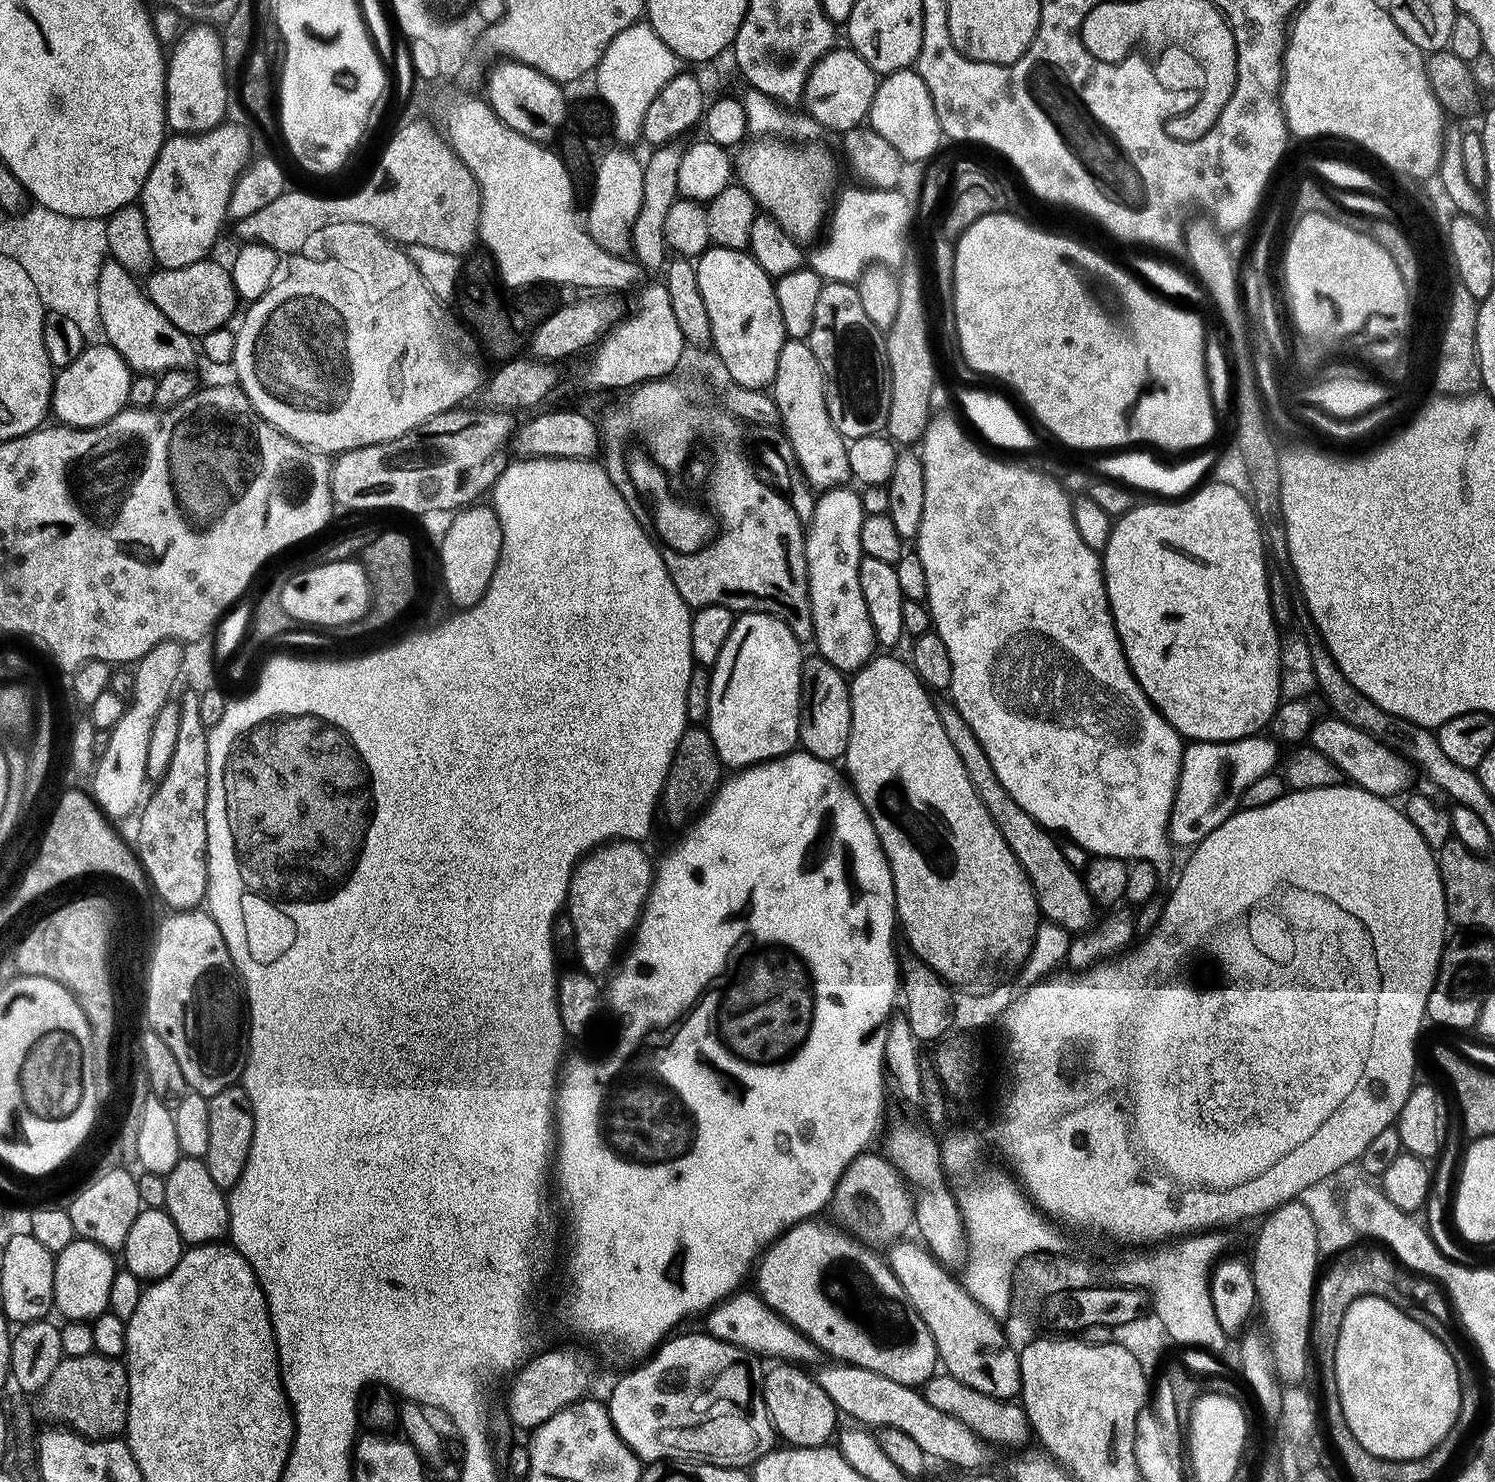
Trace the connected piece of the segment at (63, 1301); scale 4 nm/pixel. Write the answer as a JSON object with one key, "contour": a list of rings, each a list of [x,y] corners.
{"contour":[[[79,1238],[70,1242],[66,1250],[55,1253],[54,1266],[54,1298],[55,1311],[64,1315],[65,1321],[82,1320],[91,1322],[103,1312],[108,1311],[110,1302],[110,1286],[114,1283],[114,1274],[118,1270],[116,1260],[109,1249],[98,1246],[89,1240]]]}

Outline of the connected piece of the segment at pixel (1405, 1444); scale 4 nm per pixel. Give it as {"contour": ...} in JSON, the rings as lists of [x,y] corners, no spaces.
{"contour":[[[1360,1296],[1346,1310],[1342,1318],[1342,1330],[1334,1341],[1334,1370],[1338,1382],[1338,1398],[1342,1402],[1342,1414],[1346,1414],[1346,1426],[1354,1430],[1354,1438],[1370,1450],[1370,1454],[1378,1454],[1383,1460],[1417,1460],[1429,1456],[1452,1432],[1456,1419],[1460,1417],[1460,1372],[1456,1369],[1456,1359],[1452,1357],[1449,1345],[1443,1344],[1430,1330],[1426,1330],[1414,1318],[1410,1318],[1398,1306],[1394,1306],[1386,1298],[1377,1296]]]}

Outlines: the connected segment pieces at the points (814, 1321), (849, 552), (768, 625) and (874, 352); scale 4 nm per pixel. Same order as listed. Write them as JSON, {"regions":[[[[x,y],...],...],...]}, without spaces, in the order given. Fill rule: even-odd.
{"regions":[[[[820,1218],[803,1220],[801,1224],[788,1228],[774,1243],[764,1249],[764,1254],[760,1257],[754,1269],[754,1280],[756,1276],[755,1291],[760,1299],[764,1301],[764,1305],[767,1308],[772,1308],[783,1320],[793,1324],[806,1339],[816,1345],[823,1355],[825,1352],[826,1355],[832,1356],[828,1358],[831,1358],[833,1361],[843,1362],[854,1367],[864,1367],[866,1370],[873,1371],[876,1374],[886,1375],[886,1377],[893,1379],[894,1382],[901,1383],[902,1386],[910,1388],[923,1386],[930,1377],[937,1375],[938,1372],[936,1343],[930,1334],[930,1330],[926,1330],[926,1322],[922,1322],[922,1318],[906,1298],[898,1278],[893,1274],[892,1269],[888,1267],[887,1259],[879,1251],[873,1250],[867,1243],[862,1242],[862,1244],[859,1244],[854,1237],[847,1236],[846,1233],[839,1232],[834,1225],[823,1224],[822,1221],[823,1219]]],[[[850,487],[826,488],[816,496],[813,518],[806,524],[804,538],[815,651],[845,674],[855,674],[878,648],[858,582],[858,566],[865,555],[860,537],[866,509],[859,494]]],[[[745,612],[737,615],[734,626],[730,630],[730,638],[726,638],[726,646],[722,646],[722,654],[718,654],[718,662],[711,665],[712,681],[708,684],[708,721],[706,727],[710,738],[714,742],[714,750],[718,754],[721,765],[728,770],[743,770],[754,764],[763,764],[766,760],[773,760],[784,756],[787,752],[793,751],[800,742],[800,671],[805,653],[800,652],[801,641],[794,638],[790,626],[770,614],[761,612]]],[[[842,281],[824,282],[815,303],[813,324],[806,341],[821,366],[830,422],[848,442],[883,433],[887,426],[891,374],[888,359],[882,354],[885,341],[876,336],[879,336],[878,330],[870,318],[866,318],[859,287]],[[864,380],[876,380],[876,388],[872,384],[864,384]]]]}

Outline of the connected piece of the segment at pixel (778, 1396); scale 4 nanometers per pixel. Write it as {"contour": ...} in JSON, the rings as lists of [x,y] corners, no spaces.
{"contour":[[[780,1362],[777,1368],[769,1367],[764,1374],[764,1397],[766,1410],[770,1414],[772,1429],[785,1445],[793,1448],[823,1448],[828,1440],[837,1435],[838,1411],[816,1380],[815,1375],[803,1372],[803,1367],[792,1362]]]}

